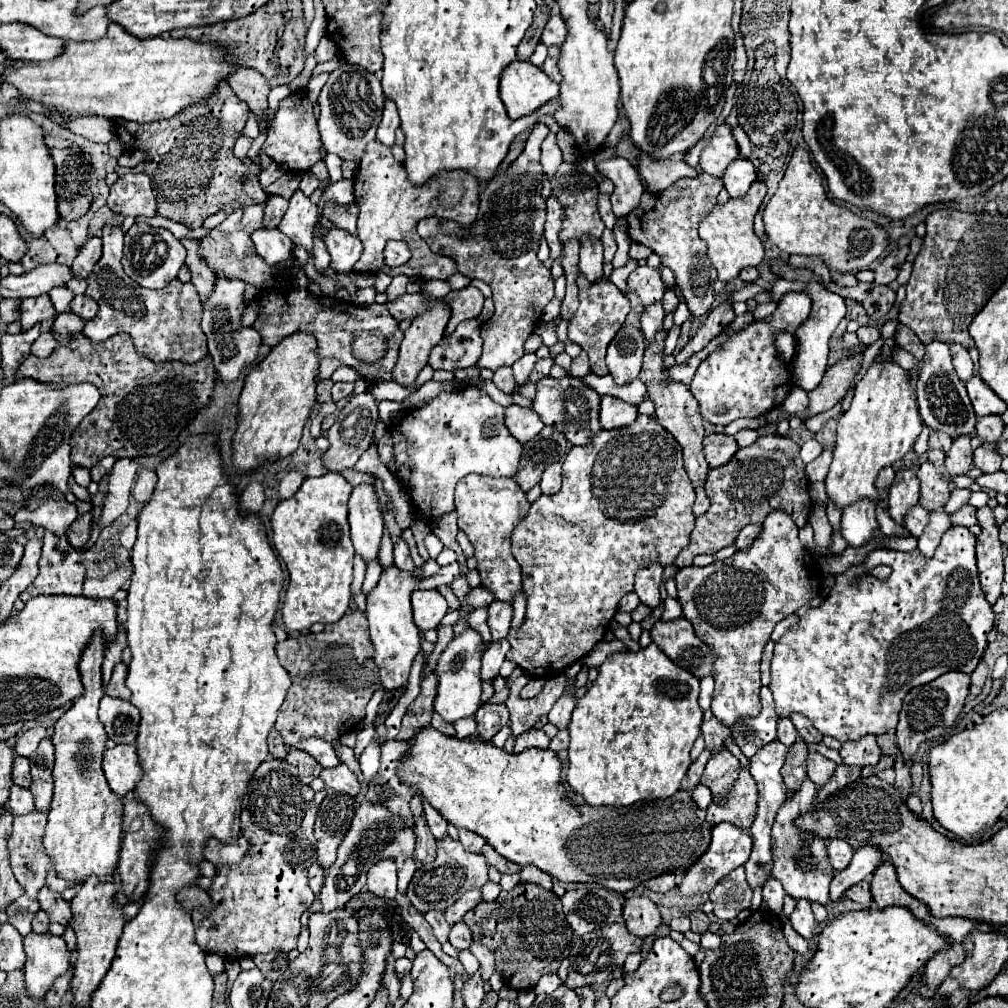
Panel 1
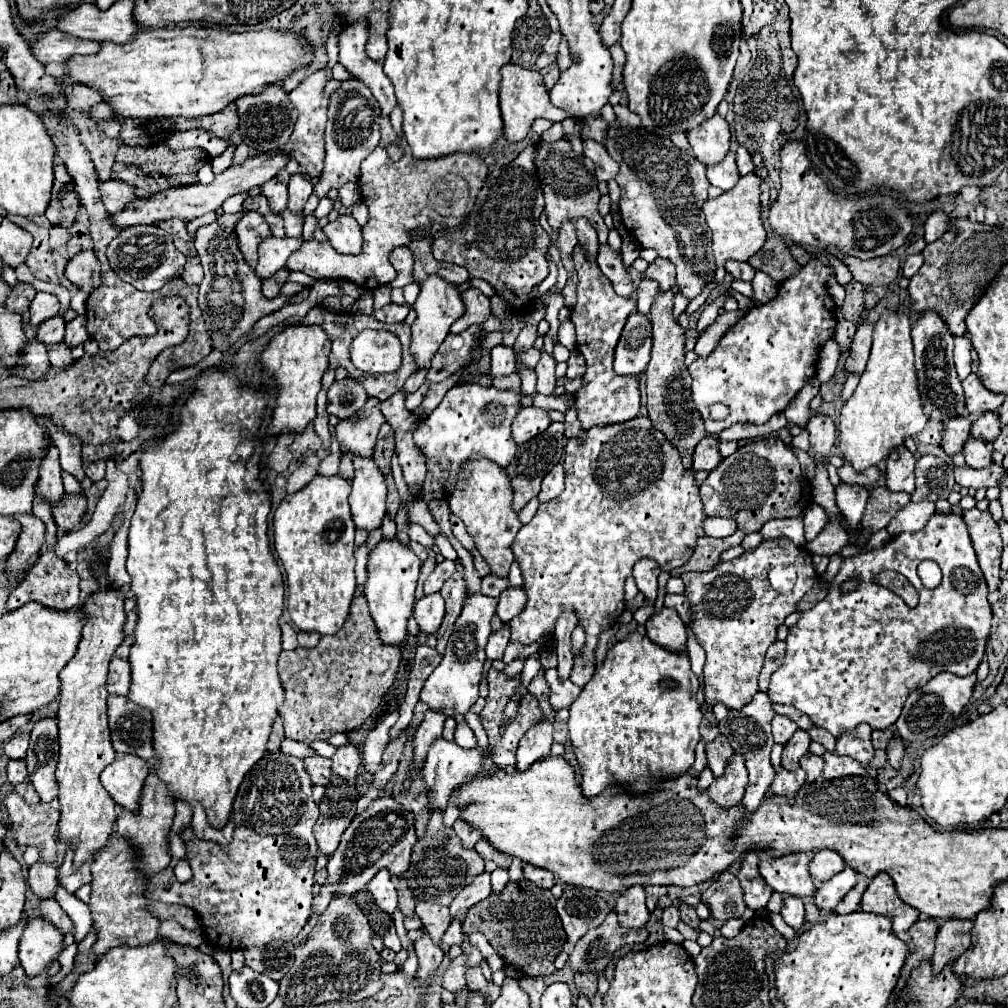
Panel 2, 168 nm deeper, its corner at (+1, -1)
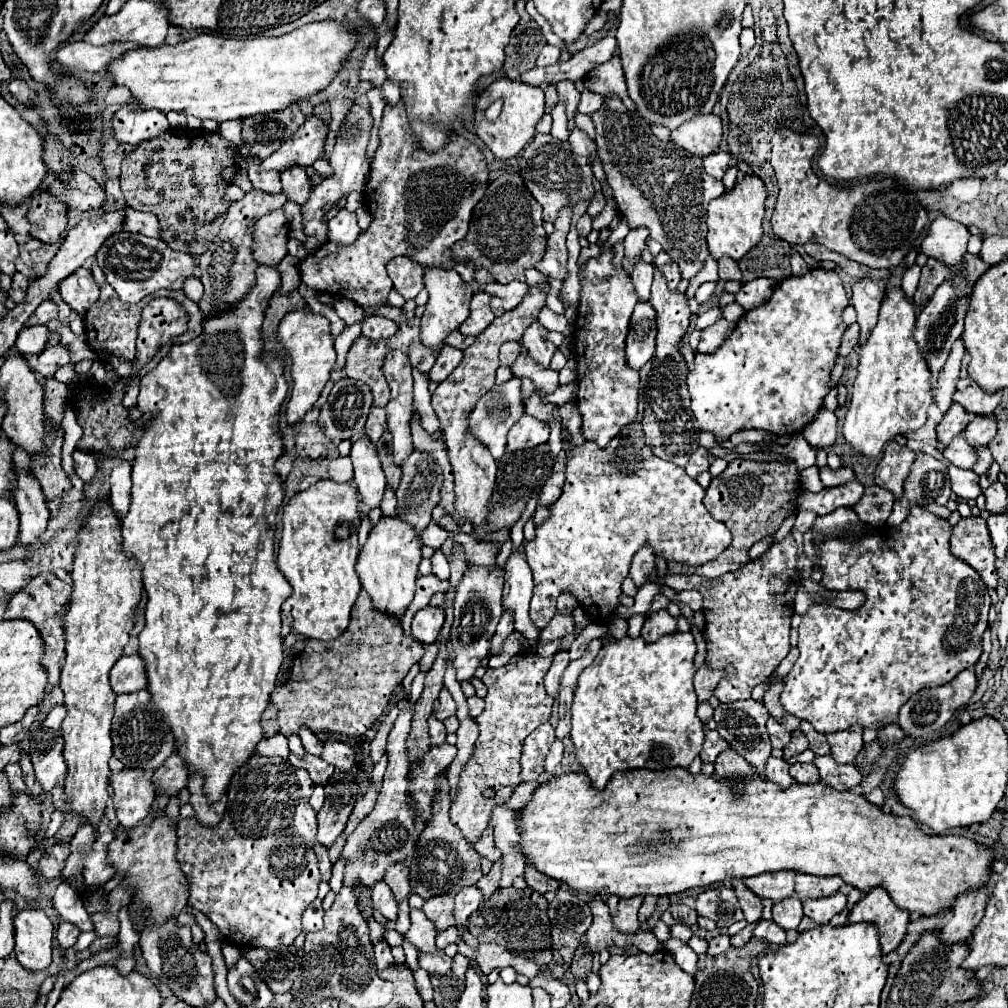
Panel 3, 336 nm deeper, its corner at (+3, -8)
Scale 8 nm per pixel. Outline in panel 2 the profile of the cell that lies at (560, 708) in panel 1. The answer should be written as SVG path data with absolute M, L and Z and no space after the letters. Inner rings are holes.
M556 668L546 670L546 682L548 682L548 688L550 688L550 704L552 704L554 710L568 708L576 700L576 696L580 694L580 688L576 684L572 684L570 680L558 678Z

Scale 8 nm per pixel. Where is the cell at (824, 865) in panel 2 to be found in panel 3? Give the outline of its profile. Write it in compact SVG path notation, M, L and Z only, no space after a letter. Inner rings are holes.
M796 873L796 895L802 899L818 899L832 895L844 885L842 877L820 877L820 875L808 875L808 873Z

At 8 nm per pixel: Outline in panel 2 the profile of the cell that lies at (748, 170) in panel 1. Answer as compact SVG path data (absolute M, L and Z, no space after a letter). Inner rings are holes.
M730 150L728 156L724 156L724 160L720 164L716 164L714 168L706 168L706 176L712 186L718 186L722 190L734 188L736 182L740 180L736 160L734 160L734 150Z

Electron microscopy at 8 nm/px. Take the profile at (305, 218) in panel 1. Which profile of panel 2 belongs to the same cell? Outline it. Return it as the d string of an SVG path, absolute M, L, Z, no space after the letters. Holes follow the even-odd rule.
M292 174L288 180L288 208L298 214L312 194L312 182L302 174Z

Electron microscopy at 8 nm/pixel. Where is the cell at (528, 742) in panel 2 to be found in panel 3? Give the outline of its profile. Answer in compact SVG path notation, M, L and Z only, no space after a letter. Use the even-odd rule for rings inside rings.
M542 723L526 737L526 741L522 745L522 757L520 757L522 781L536 781L540 777L540 773L544 771L546 753L550 749L550 745L554 743L554 739L556 739L554 727L550 723Z

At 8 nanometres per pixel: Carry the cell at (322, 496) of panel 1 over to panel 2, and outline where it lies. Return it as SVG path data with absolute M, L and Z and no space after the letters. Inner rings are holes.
M316 476L302 490L288 494L274 514L274 546L286 570L288 580L288 612L292 622L304 632L336 634L346 618L356 590L354 580L354 522L348 506L350 484L342 476Z

